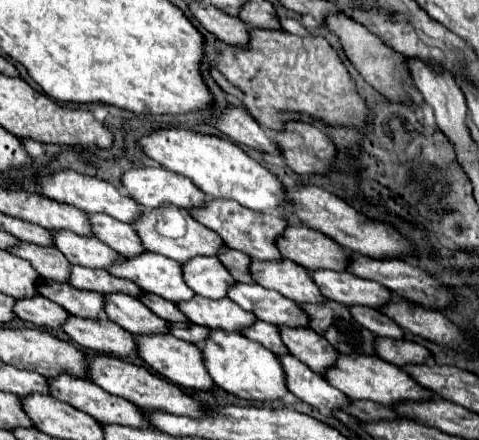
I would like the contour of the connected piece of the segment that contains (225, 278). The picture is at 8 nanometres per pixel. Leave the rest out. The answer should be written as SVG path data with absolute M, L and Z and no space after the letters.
M196 256L182 264L184 282L206 298L224 298L228 288L236 282L216 256Z

